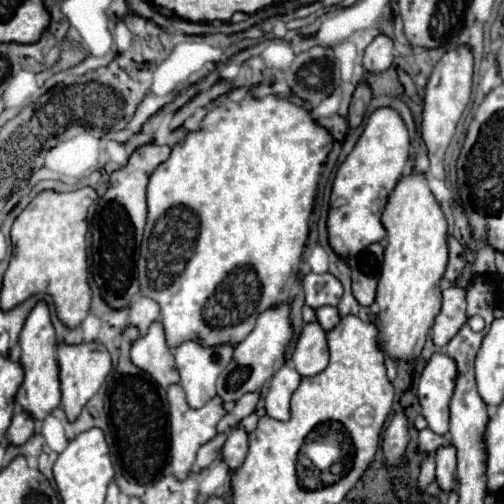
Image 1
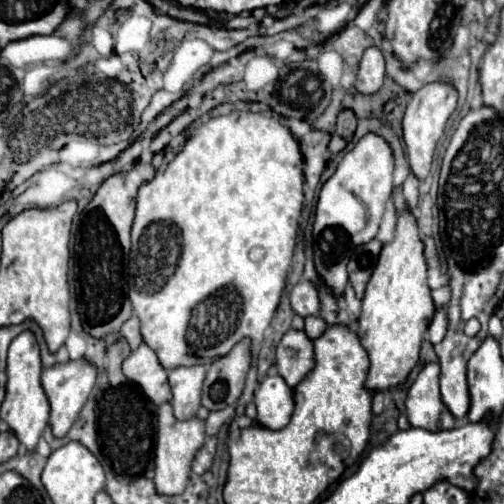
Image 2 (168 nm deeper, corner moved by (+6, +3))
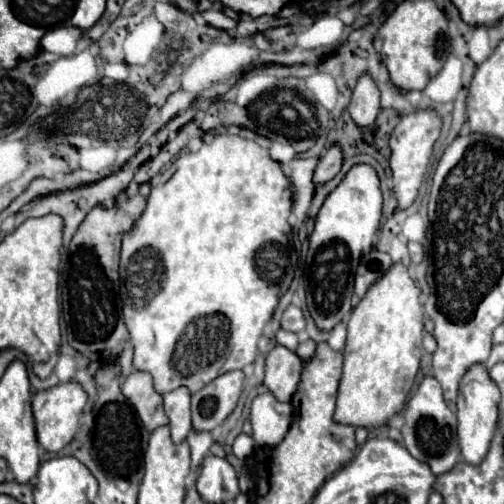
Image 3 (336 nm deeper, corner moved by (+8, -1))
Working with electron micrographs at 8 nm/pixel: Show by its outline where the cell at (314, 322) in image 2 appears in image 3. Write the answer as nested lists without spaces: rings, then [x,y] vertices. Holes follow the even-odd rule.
[[[308,339],[308,341],[304,341],[304,343],[300,343],[300,345],[298,345],[298,349],[296,349],[296,355],[300,357],[300,361],[302,361],[302,363],[308,363],[308,361],[312,359],[312,355],[314,355],[314,353],[316,353],[316,343],[314,343],[314,341],[310,341],[310,339]]]

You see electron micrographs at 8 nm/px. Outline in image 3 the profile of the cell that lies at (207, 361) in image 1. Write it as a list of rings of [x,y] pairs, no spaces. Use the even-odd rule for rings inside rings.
[[[176,389],[172,393],[164,395],[164,411],[170,419],[170,433],[172,433],[172,441],[174,443],[182,443],[190,429],[192,429],[192,421],[190,421],[190,393],[188,389]]]

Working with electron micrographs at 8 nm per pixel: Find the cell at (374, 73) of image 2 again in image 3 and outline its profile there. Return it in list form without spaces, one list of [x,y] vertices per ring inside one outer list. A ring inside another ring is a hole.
[[[364,75],[358,81],[352,101],[348,105],[348,113],[350,113],[352,121],[362,129],[374,125],[374,121],[380,113],[380,91],[378,91],[376,83],[372,81],[372,77]]]

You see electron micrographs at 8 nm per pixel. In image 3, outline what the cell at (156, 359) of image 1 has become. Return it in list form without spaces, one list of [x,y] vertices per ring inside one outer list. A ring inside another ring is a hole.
[[[132,373],[122,383],[124,397],[134,405],[144,429],[152,433],[154,429],[168,425],[168,417],[162,407],[162,395],[152,389],[152,377],[148,373]]]

